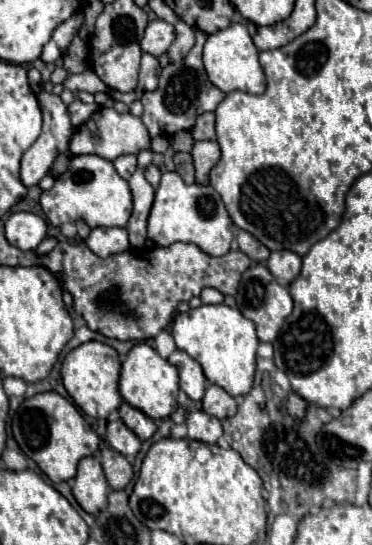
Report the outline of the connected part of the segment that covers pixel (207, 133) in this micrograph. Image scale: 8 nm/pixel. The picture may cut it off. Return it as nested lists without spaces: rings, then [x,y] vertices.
[[[204,112],[196,118],[196,124],[192,128],[194,140],[214,140],[214,112]]]

